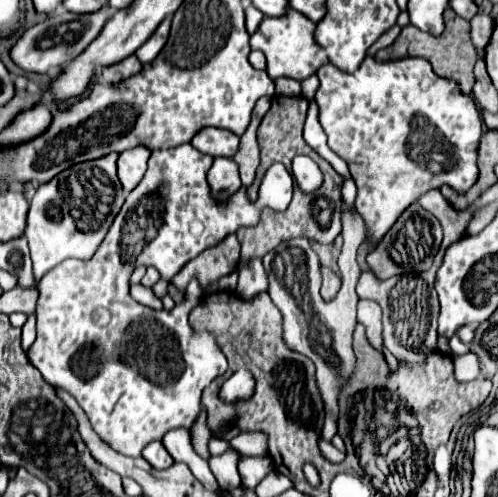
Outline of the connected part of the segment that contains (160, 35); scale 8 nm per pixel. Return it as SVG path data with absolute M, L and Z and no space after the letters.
M166 17L166 19L160 23L160 29L156 29L156 33L152 33L152 37L150 37L148 41L144 41L144 45L136 51L140 63L150 63L150 61L160 53L160 49L164 47L164 43L166 43L166 39L168 39L170 21L172 21L172 17Z

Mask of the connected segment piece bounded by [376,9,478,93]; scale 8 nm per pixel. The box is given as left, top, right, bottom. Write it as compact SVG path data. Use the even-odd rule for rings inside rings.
M446 9L446 29L442 35L434 37L430 33L416 29L414 25L406 25L406 27L402 27L398 39L390 47L380 49L376 53L376 59L402 59L402 57L424 57L424 59L428 59L434 73L438 77L452 79L462 93L470 93L474 87L476 79L473 70L476 61L478 61L478 49L474 47L474 53L472 53L472 41L468 35L468 21L458 17L452 9ZM462 39L464 39L464 45L462 45Z

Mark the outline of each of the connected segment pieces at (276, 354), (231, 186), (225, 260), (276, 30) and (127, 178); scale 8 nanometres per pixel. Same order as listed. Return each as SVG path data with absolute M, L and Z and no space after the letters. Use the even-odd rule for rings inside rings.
M218 291L218 293L210 293L206 295L198 307L192 309L190 313L190 325L194 329L206 329L212 331L216 335L218 345L222 347L224 355L228 357L228 367L244 367L248 371L252 371L254 379L256 379L256 393L250 401L244 403L234 403L228 405L224 403L216 393L214 393L214 385L206 387L202 391L202 405L208 413L208 425L210 429L224 429L228 425L232 427L244 427L244 431L262 431L270 437L270 457L274 461L274 469L284 473L286 477L290 477L292 481L296 479L296 473L300 473L300 469L304 467L304 463L316 463L322 461L322 453L318 449L318 437L322 433L322 421L324 421L324 403L320 399L318 387L316 387L316 377L314 377L314 365L304 361L304 355L292 353L284 339L282 339L282 315L276 309L276 305L272 303L268 293L260 293L250 301L244 301L240 297L236 297L234 293L228 291Z
M224 157L214 159L206 181L210 185L212 197L220 203L226 203L228 197L242 187L238 177L238 165L232 159L224 159Z
M228 235L224 237L224 241L220 241L220 245L214 245L212 249L206 249L204 253L188 261L188 265L184 265L184 269L172 279L172 283L180 291L184 291L188 281L194 277L200 281L204 289L208 283L214 283L222 275L232 273L238 267L238 261L240 261L240 243L236 235Z
M288 9L284 17L264 17L260 27L250 37L250 47L266 55L268 75L272 79L288 77L304 81L306 77L314 75L320 65L328 63L324 49L314 41L314 23L308 21L308 17L304 17L302 13L296 13L294 9Z
M136 147L136 149L124 151L124 153L118 157L118 177L120 177L120 183L122 183L126 195L128 195L128 193L138 185L138 181L144 177L148 157L150 157L150 151L144 149L144 147Z

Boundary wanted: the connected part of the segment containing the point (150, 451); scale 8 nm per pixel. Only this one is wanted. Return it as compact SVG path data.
M162 439L150 441L150 443L144 447L142 457L144 457L152 467L156 467L156 469L166 469L166 467L170 467L170 465L174 463L174 459L172 459L172 455L166 451Z

